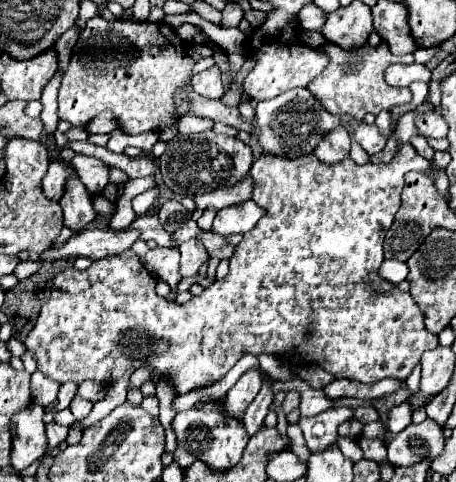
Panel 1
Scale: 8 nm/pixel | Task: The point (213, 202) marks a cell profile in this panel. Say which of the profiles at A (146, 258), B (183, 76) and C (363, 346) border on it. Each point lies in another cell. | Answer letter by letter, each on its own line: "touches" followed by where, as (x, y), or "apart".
A: apart
B: apart
C: touches (254, 184)

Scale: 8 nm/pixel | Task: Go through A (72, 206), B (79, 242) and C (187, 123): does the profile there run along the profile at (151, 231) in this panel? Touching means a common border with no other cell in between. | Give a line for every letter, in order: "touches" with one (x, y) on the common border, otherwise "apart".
A: apart
B: touches (136, 229)
C: apart

